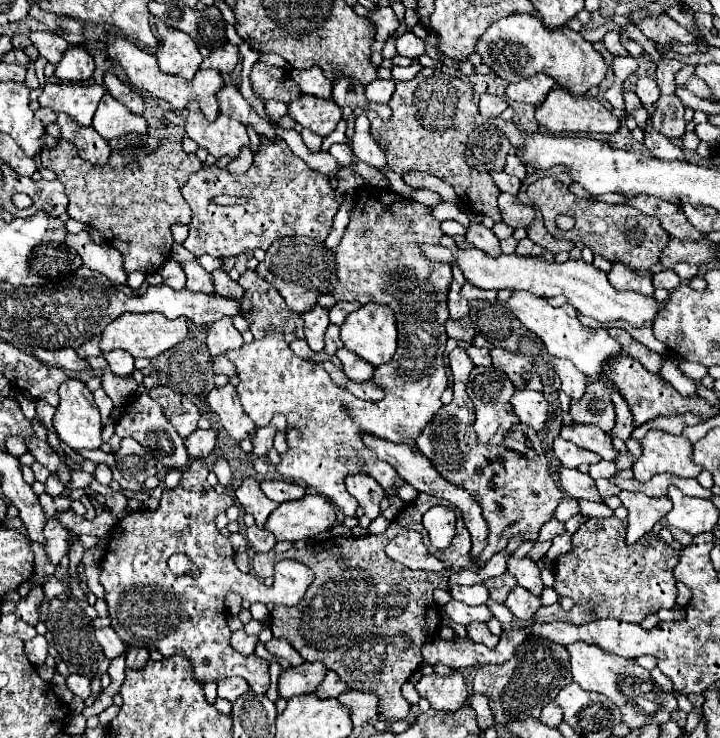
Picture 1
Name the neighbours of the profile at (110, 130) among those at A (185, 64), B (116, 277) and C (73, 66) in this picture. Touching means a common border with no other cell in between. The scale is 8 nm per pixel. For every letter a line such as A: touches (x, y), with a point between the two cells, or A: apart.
A: apart
B: apart
C: apart

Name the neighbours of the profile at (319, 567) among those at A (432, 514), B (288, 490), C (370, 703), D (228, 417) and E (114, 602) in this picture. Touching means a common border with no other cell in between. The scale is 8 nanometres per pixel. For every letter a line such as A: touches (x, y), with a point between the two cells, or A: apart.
A: touches (427, 531)
B: apart
C: touches (370, 693)
D: apart
E: touches (306, 588)

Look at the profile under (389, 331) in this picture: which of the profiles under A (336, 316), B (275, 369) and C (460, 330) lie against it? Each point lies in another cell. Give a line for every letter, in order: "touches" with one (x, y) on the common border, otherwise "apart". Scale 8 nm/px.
A: touches (348, 314)
B: touches (395, 324)
C: apart

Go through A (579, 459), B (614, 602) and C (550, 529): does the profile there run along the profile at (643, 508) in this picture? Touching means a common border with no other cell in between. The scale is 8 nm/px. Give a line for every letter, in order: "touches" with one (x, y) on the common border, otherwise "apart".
A: apart
B: touches (636, 540)
C: apart

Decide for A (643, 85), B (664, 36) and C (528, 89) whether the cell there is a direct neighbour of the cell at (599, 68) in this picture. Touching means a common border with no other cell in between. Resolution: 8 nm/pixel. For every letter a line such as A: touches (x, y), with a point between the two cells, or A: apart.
A: apart
B: apart
C: touches (533, 75)

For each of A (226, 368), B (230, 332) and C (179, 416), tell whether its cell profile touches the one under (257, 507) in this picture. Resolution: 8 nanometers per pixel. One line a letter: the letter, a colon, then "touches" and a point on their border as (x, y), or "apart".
A: apart
B: apart
C: apart

